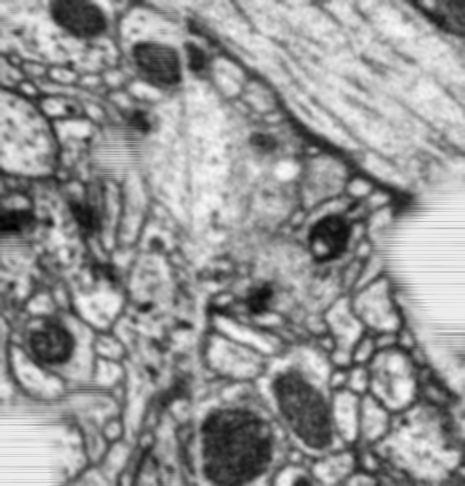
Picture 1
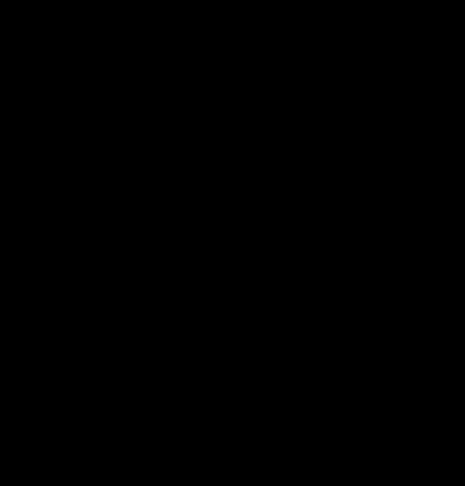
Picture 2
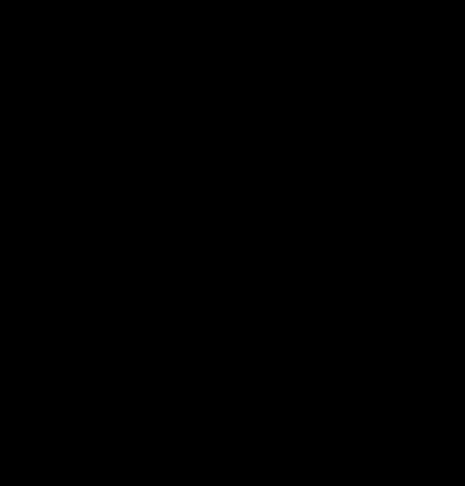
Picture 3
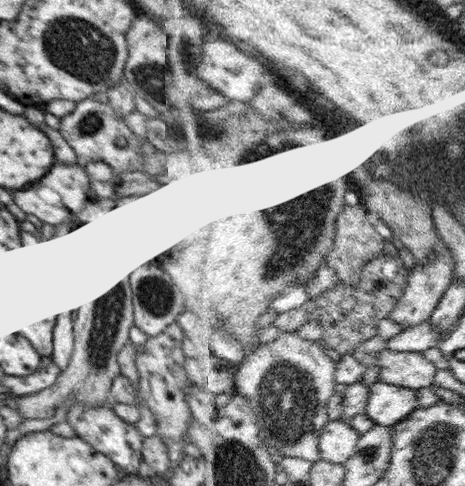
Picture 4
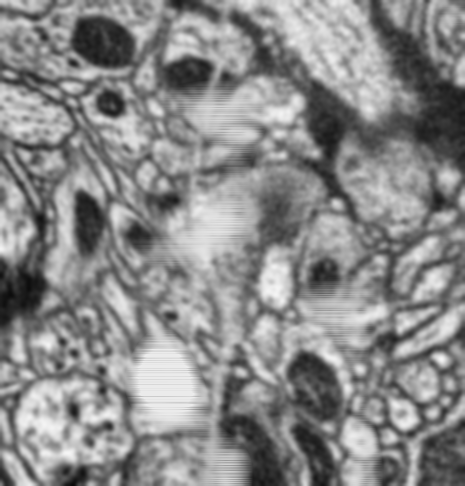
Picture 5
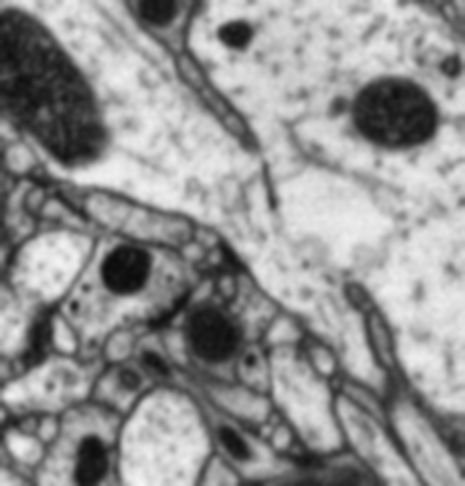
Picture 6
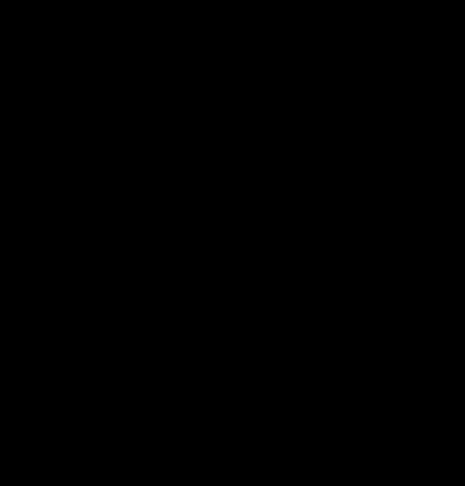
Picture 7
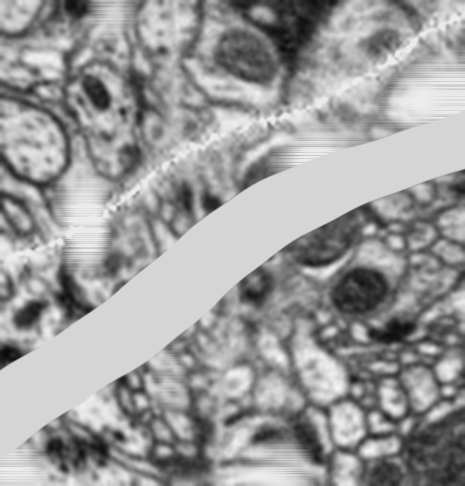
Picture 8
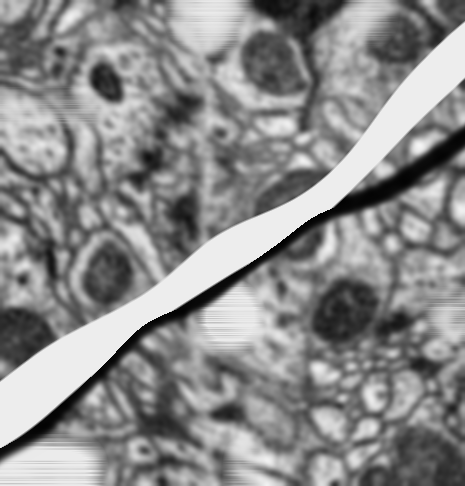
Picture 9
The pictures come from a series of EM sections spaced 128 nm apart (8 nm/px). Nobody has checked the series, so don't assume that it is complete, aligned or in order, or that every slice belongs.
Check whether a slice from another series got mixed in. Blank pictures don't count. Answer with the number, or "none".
6

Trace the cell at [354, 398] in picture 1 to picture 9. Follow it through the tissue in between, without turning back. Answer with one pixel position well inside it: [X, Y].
[334, 423]

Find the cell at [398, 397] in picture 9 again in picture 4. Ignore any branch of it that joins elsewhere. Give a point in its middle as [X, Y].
[411, 369]

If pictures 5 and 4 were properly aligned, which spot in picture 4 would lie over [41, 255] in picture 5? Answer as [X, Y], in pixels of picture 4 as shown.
[70, 341]

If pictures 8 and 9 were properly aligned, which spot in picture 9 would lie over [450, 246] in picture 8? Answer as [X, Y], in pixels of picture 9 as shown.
[431, 235]

